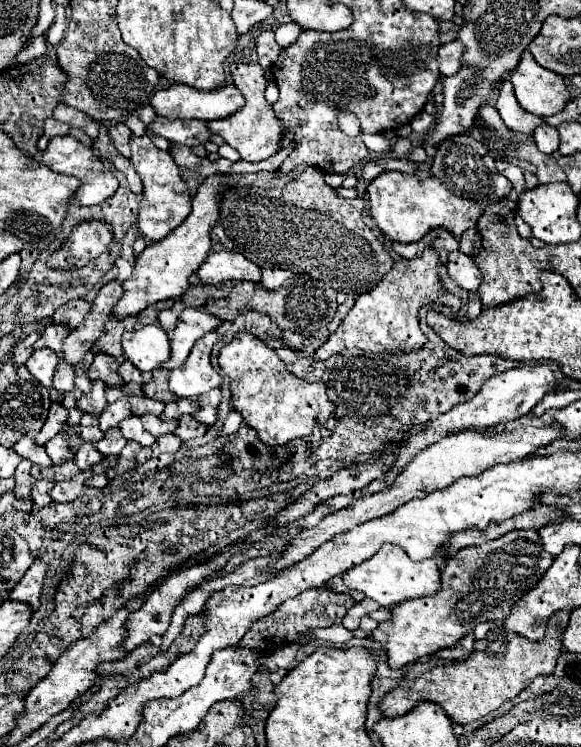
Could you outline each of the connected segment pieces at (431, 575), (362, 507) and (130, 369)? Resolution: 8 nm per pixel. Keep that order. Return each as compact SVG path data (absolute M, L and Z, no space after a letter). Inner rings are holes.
M383 545L371 559L367 559L367 563L359 563L359 567L351 567L351 571L345 571L341 579L349 589L365 593L365 597L375 599L381 607L391 607L405 599L433 595L441 587L441 573L435 559L411 561L409 555L395 545Z
M521 425L513 431L503 429L501 433L487 433L493 427L487 427L483 431L459 431L455 435L447 435L441 441L429 445L427 449L423 449L407 467L405 471L395 479L395 483L389 489L383 489L375 495L369 497L361 497L357 501L353 501L349 507L335 511L331 515L327 515L323 521L319 521L319 525L301 531L283 553L283 559L279 559L273 567L275 569L285 569L291 567L293 563L299 563L303 557L311 555L311 551L315 551L323 541L331 539L331 535L343 535L343 531L349 531L351 527L357 527L359 523L367 523L371 519L379 519L383 515L389 515L391 511L399 509L401 505L405 505L407 501L415 499L415 497L427 497L429 493L441 489L441 487L449 487L451 483L455 483L459 477L467 477L467 475L479 475L485 467L491 467L495 463L509 463L515 459L523 459L527 455L531 455L535 449L549 445L555 439L563 437L563 427L561 425L545 425L545 427L531 427L531 425Z
M125 361L125 363L119 367L119 375L121 375L121 379L123 379L125 383L129 383L129 381L135 381L135 383L139 383L139 385L147 383L147 377L145 377L141 371L135 371L135 367L131 365L131 361Z

